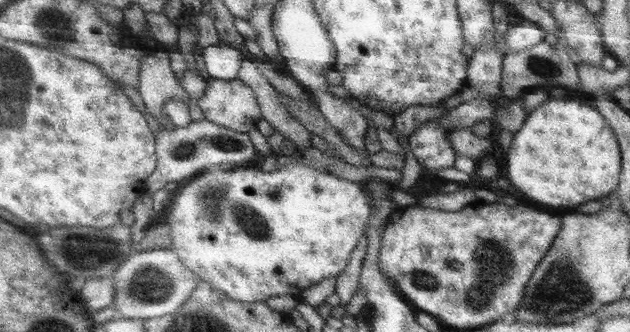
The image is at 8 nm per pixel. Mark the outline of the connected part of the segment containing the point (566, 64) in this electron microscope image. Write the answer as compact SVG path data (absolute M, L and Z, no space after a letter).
M542 41L518 52L508 52L503 56L501 100L516 100L528 91L539 87L565 87L574 91L580 91L581 85L580 78L578 77L578 65L570 59L563 43L552 45Z

